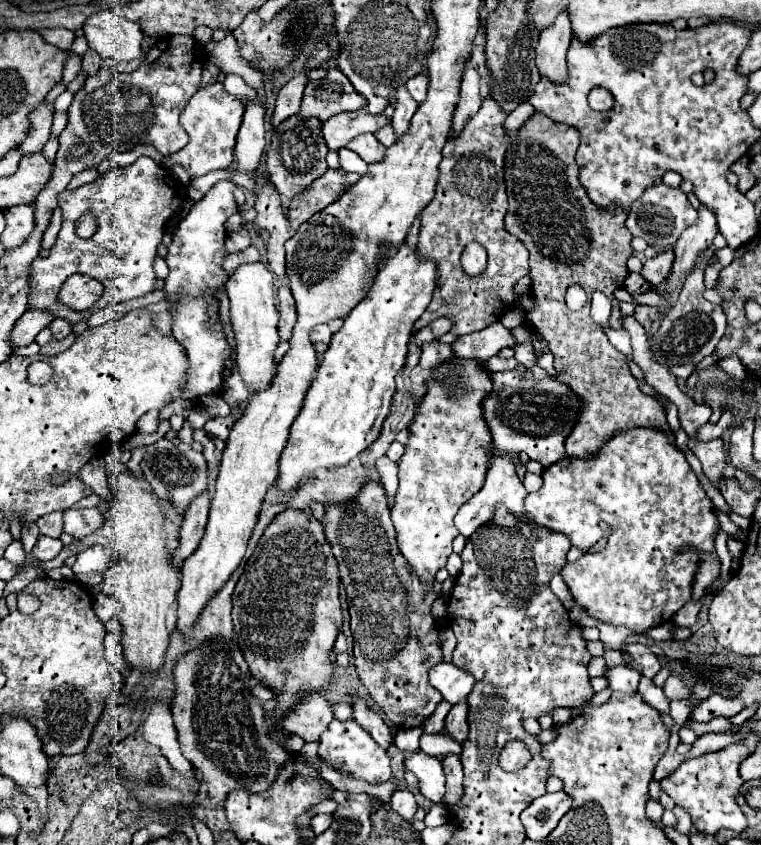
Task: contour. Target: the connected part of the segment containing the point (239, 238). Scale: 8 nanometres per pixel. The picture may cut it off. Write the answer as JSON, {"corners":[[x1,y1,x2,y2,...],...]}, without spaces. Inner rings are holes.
{"corners":[[242,223,240,231,229,233,225,240,225,249,229,254,245,250,251,245,252,241,246,228,246,224]]}

